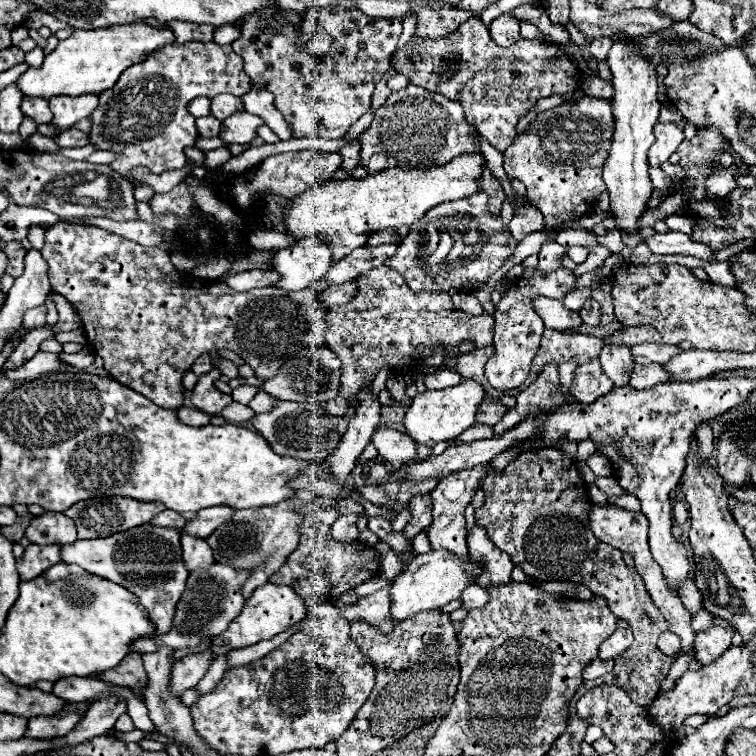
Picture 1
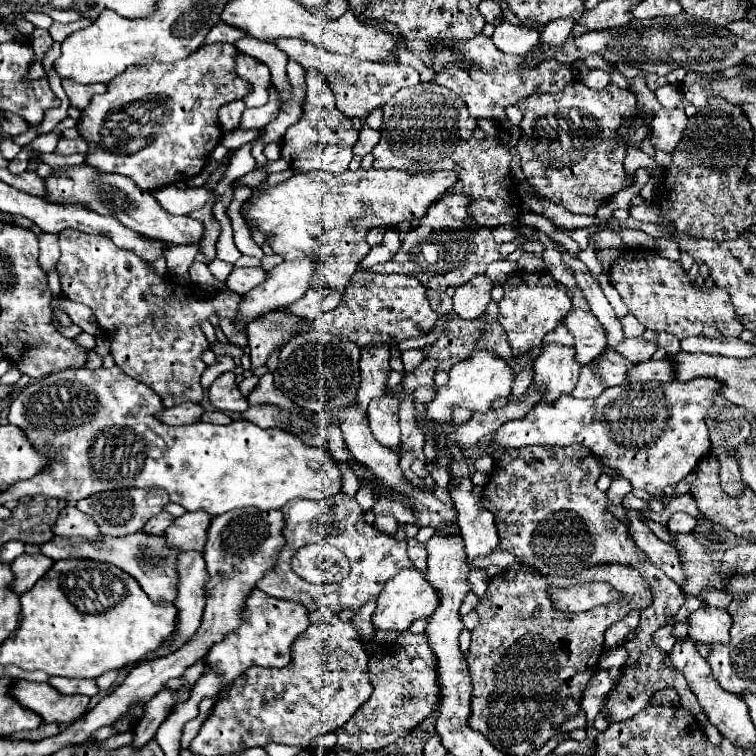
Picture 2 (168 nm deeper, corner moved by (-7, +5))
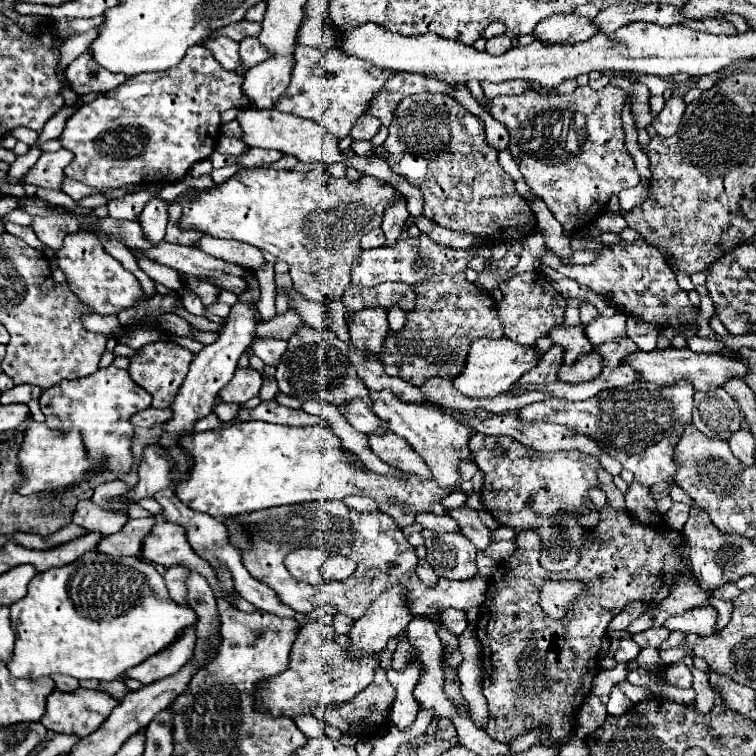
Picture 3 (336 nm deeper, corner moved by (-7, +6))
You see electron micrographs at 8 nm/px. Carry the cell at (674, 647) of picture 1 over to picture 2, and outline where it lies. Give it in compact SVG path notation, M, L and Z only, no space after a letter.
M663 625L659 627L655 633L653 633L653 641L659 649L663 649L665 653L671 653L673 645L675 645L675 639L671 639L671 625Z

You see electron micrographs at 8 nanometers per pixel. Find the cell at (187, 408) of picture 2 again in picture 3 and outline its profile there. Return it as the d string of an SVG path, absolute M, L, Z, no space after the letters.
M149 406L149 408L145 408L145 410L141 410L141 412L137 412L137 414L133 414L131 416L131 422L135 424L135 426L143 426L143 428L151 428L153 424L165 424L165 422L169 422L171 420L171 414L173 414L173 410L169 410L169 408L153 408L153 406Z

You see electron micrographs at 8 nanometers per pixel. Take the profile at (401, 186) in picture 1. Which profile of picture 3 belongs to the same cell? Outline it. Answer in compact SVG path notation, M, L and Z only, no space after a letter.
M239 170L227 182L217 184L215 190L201 190L195 200L183 202L181 228L197 228L217 238L231 238L267 250L275 258L289 264L289 274L299 294L307 300L331 302L341 298L343 290L351 282L351 266L363 252L361 236L381 226L387 206L399 200L399 196L401 194L393 186L369 175L351 182L321 170L305 174L295 170Z

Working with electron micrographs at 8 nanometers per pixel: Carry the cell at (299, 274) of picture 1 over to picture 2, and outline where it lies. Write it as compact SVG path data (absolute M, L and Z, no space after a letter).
M297 259L297 261L289 261L289 263L285 261L285 263L277 265L275 269L271 269L259 287L253 287L253 291L247 291L243 295L243 301L239 303L239 309L237 309L237 317L233 321L235 329L243 333L247 323L263 317L269 311L277 311L277 309L283 309L283 307L295 303L309 289L313 273L315 273L315 261L313 259Z

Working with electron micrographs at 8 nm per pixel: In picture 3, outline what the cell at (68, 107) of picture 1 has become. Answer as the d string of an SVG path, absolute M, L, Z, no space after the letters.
M83 52L77 60L71 62L71 66L65 70L65 78L75 94L91 94L91 92L111 92L119 84L123 84L127 78L123 74L109 74L99 66L89 52Z

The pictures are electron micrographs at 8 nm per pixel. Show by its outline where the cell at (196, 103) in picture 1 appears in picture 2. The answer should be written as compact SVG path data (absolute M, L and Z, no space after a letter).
M241 101L223 105L223 109L219 111L219 121L221 121L221 127L223 127L225 133L229 133L229 131L239 127L239 119L241 119L243 109L245 109L245 105Z

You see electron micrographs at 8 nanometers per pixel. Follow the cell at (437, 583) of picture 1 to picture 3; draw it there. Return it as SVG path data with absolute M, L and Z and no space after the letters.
M391 586L391 590L385 590L385 592L367 608L367 612L365 612L359 620L355 620L355 626L353 626L351 634L349 634L349 638L351 638L351 642L353 642L353 652L351 652L351 656L361 658L361 656L371 654L371 652L381 652L391 638L395 638L395 636L399 636L401 632L407 630L407 624L409 624L413 618L415 618L415 616L411 614L411 608L409 608L409 602L407 602L407 592L403 590L403 586L401 586L401 588Z

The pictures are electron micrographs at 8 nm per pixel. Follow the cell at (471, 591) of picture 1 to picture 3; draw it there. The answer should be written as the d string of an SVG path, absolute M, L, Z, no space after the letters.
M445 610L441 614L441 624L459 636L467 628L467 616L463 610Z

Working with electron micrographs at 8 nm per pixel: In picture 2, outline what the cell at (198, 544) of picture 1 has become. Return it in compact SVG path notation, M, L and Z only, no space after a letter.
M185 551L177 555L177 599L175 605L179 607L179 627L175 631L175 639L171 639L169 647L159 647L153 655L163 657L171 651L177 651L195 635L201 625L203 609L205 609L205 583L209 579L205 561L195 551Z

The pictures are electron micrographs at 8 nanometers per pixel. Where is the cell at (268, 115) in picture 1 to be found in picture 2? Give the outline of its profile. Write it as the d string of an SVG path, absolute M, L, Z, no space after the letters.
M237 53L235 73L255 87L255 95L247 95L243 99L243 103L247 107L261 107L263 103L267 103L267 85L271 81L271 73L269 73L267 65L263 65L261 61L257 61L245 53Z

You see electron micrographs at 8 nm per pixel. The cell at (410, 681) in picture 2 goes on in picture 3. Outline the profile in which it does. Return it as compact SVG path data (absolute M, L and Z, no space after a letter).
M383 668L375 670L375 680L357 696L353 698L353 702L341 704L341 706L333 706L331 708L319 708L315 710L315 716L321 722L327 722L335 728L339 728L343 732L343 736L351 736L351 738L373 738L375 734L381 734L383 728L389 724L389 708L397 698L397 690L395 686L391 686L391 682L387 680L387 674Z

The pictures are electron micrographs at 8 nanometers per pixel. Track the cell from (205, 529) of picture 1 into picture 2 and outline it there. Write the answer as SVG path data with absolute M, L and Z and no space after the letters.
M203 511L185 513L177 517L171 527L165 531L165 543L169 549L177 551L199 551L203 553L207 539L207 523L211 523L209 515Z

